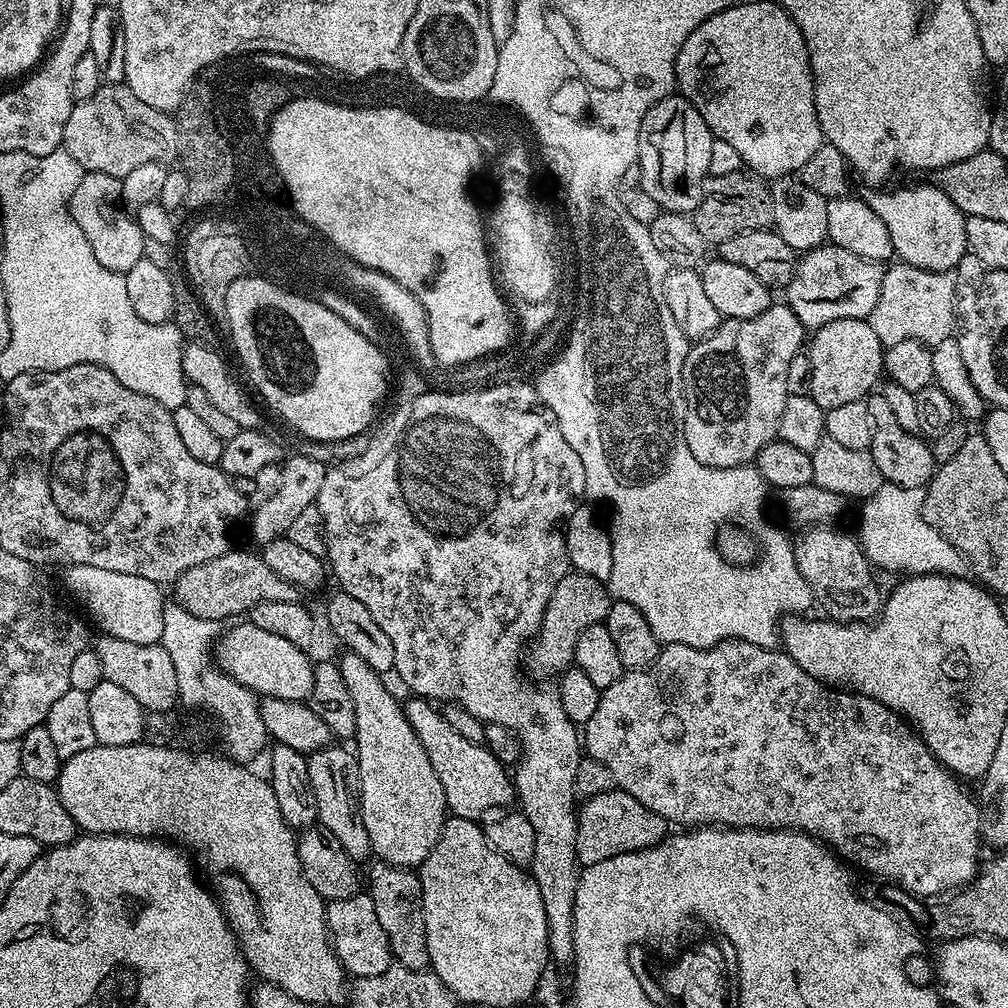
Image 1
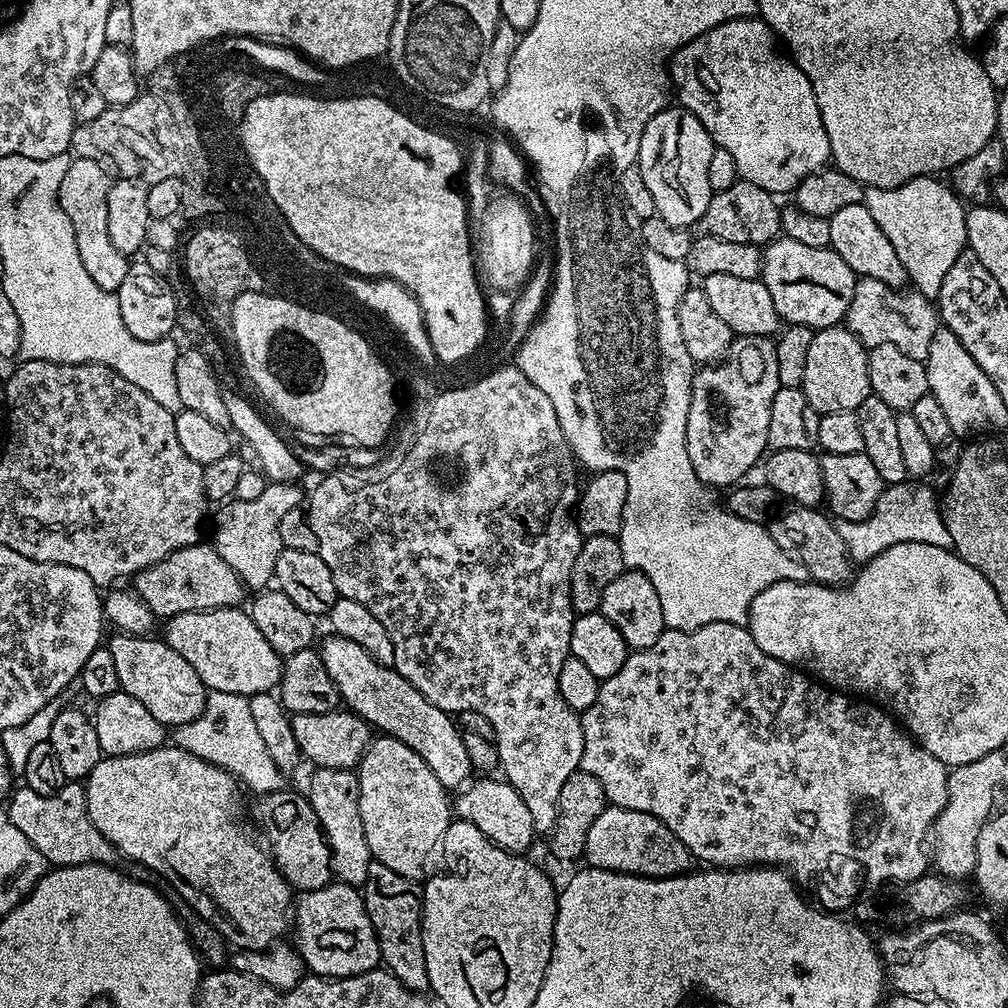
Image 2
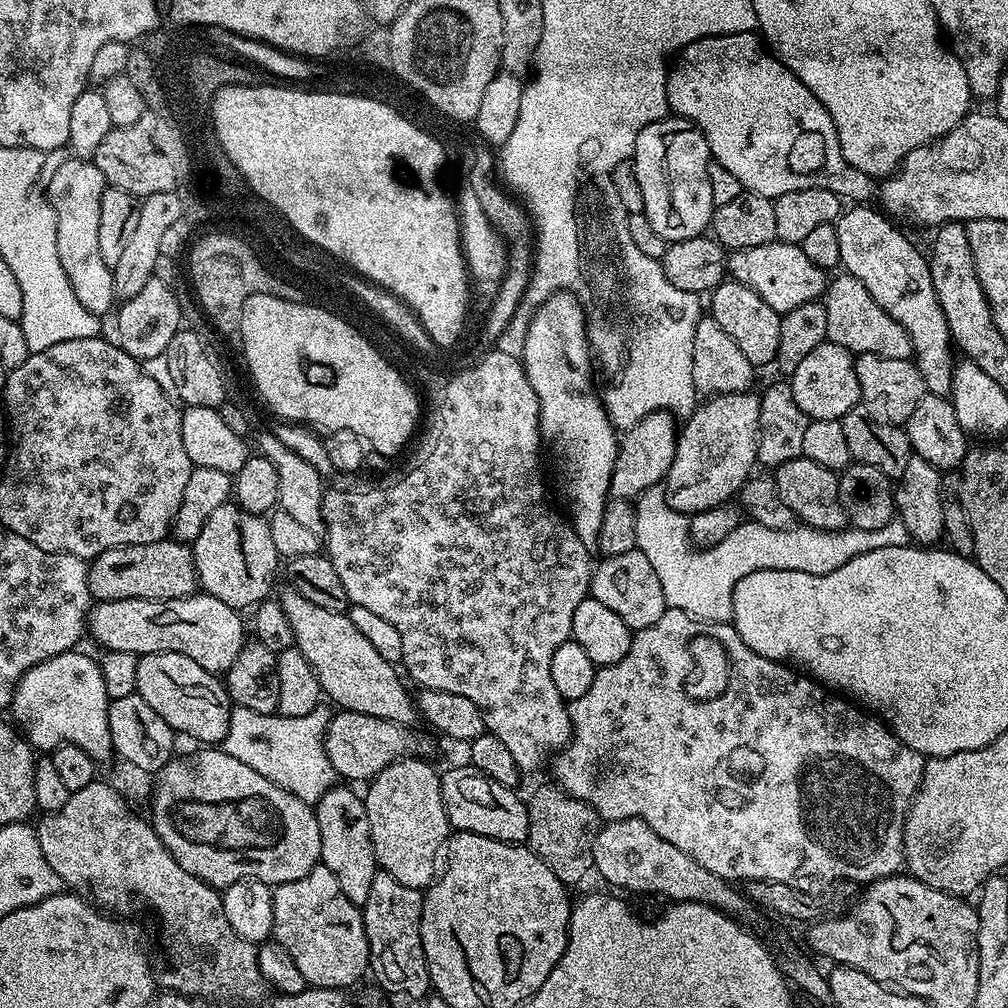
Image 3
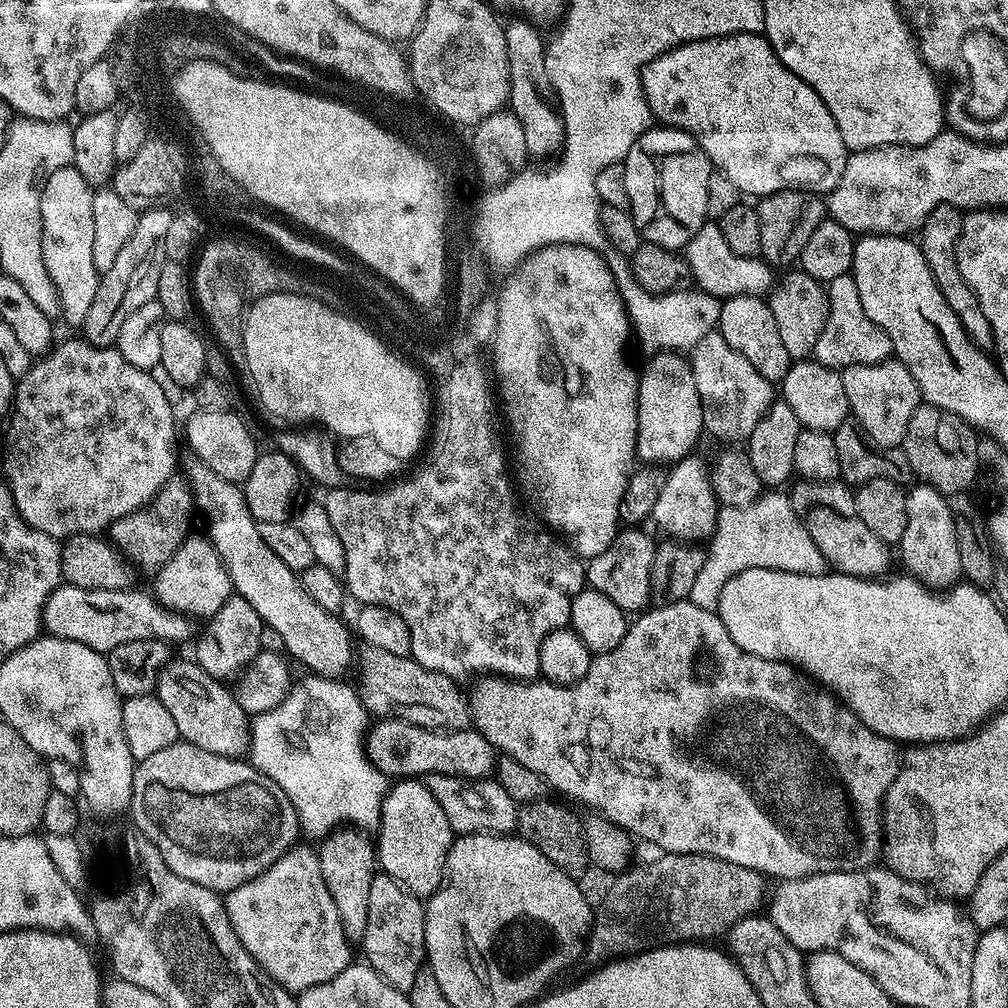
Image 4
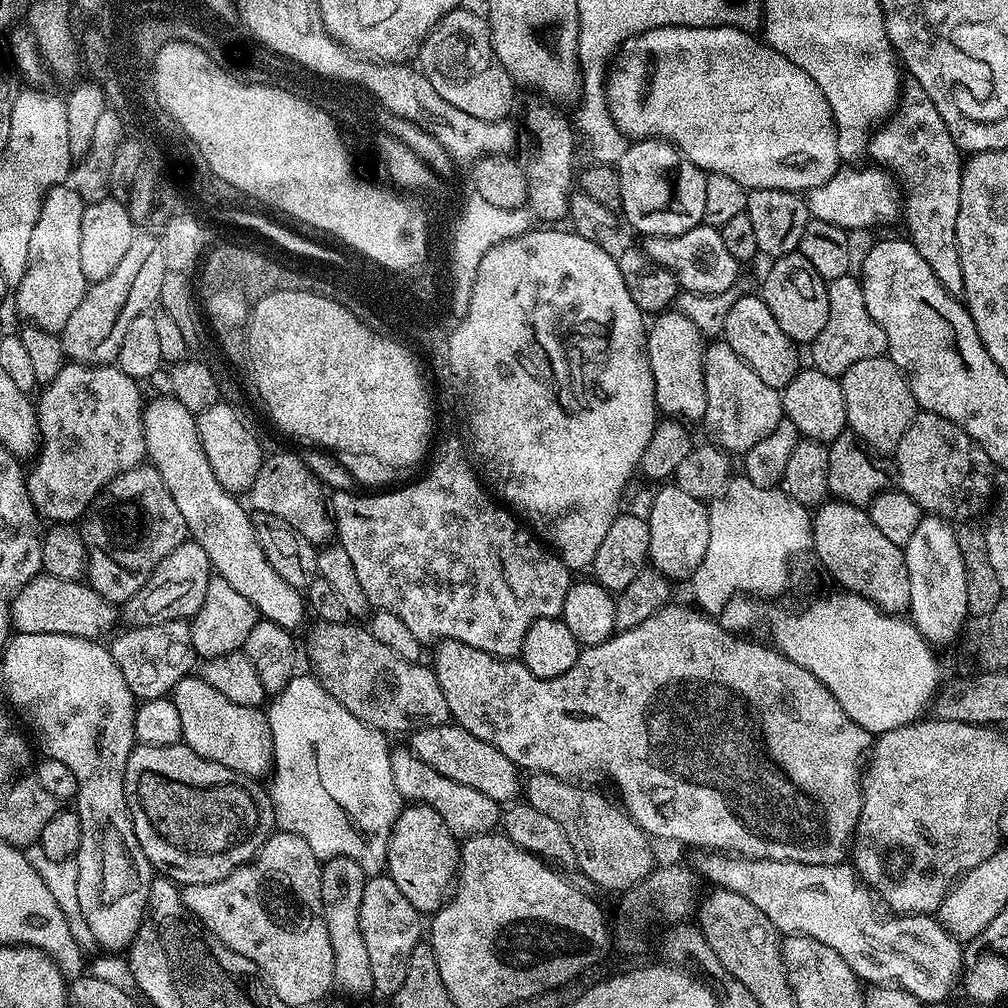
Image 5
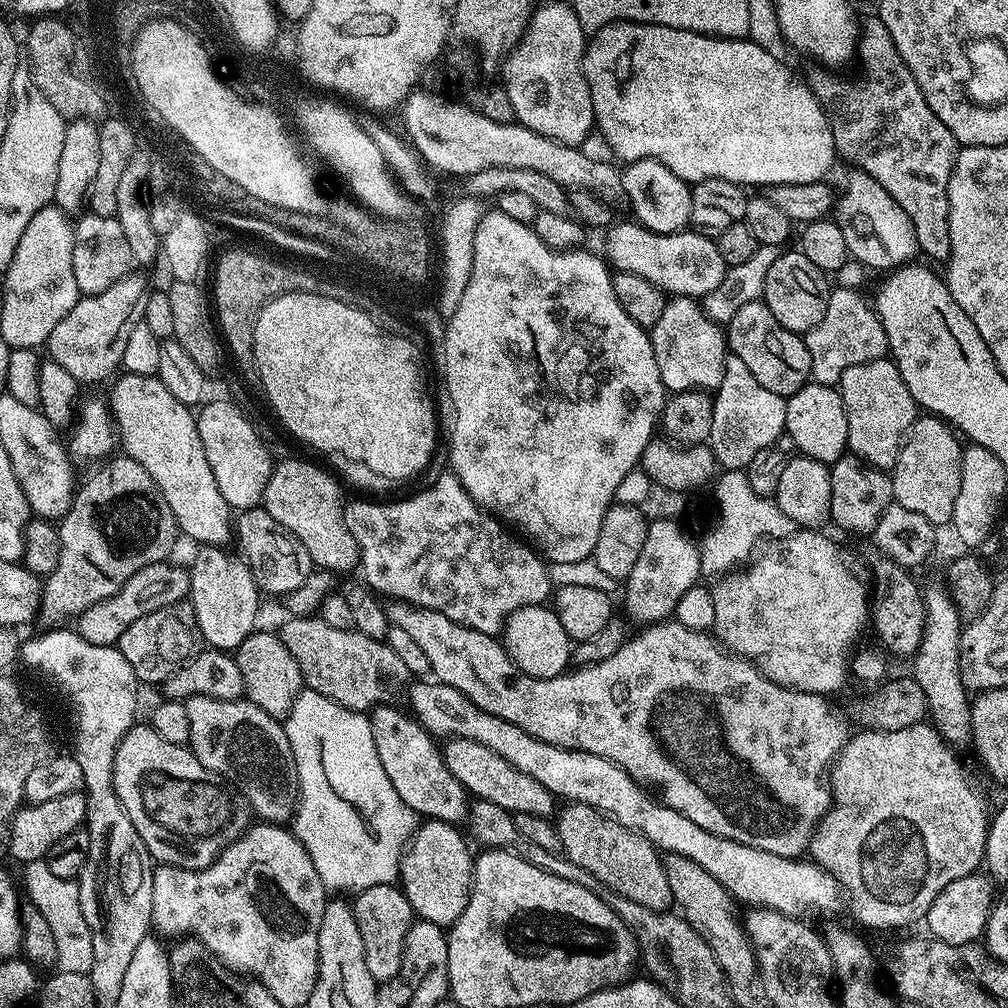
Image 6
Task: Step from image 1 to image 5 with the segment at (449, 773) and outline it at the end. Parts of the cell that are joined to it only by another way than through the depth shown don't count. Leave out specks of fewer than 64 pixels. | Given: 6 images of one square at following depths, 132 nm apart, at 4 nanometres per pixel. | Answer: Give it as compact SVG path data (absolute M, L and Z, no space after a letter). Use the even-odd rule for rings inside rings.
M171 394L160 396L157 400L149 399L145 409L145 436L148 446L147 457L162 474L162 482L166 482L166 488L170 490L170 496L174 498L174 503L184 519L183 527L190 533L191 539L195 540L198 546L202 546L202 550L206 550L215 575L230 582L230 586L234 586L234 590L238 590L242 598L246 598L256 607L257 613L263 619L283 628L296 630L303 622L304 616L306 617L305 597L301 589L290 586L290 582L286 582L286 578L280 577L278 570L274 570L274 566L266 562L266 554L262 554L262 546L258 546L249 509L243 503L240 505L236 501L239 499L233 493L227 492L218 482L218 478L214 478L214 470L210 470L206 450L202 450L202 442L198 438L194 413L186 410L186 406L182 406L182 402L178 402Z

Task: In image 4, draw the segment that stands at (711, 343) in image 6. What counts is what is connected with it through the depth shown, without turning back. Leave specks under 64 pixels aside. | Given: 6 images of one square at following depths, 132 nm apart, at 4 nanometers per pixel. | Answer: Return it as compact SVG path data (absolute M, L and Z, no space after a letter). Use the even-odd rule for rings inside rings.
M672 352L657 353L642 372L636 389L638 430L636 431L636 459L644 466L671 466L683 460L693 451L704 432L702 402L698 398L698 386L694 386L692 365L683 355Z

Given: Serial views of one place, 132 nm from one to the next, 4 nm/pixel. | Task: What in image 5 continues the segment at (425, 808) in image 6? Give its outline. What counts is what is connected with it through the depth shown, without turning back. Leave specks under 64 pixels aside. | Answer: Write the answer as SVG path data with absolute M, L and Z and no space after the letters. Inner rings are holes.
M398 750L392 752L392 773L394 786L398 786L398 794L405 801L430 806L446 822L453 836L461 841L471 836L486 836L495 833L502 824L502 804L494 798L486 798L486 794L478 794L478 790L470 790L470 786L462 786L462 782L454 782L438 770L426 766L411 751Z

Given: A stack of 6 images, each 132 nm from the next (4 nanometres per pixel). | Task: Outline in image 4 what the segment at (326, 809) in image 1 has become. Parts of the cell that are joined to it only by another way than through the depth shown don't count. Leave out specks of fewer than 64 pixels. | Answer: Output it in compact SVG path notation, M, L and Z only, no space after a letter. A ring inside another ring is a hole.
M336 826L318 844L326 890L330 890L334 906L338 906L342 930L352 942L363 941L366 934L366 917L370 911L370 882L374 882L378 874L376 845L364 836L367 835L356 826Z

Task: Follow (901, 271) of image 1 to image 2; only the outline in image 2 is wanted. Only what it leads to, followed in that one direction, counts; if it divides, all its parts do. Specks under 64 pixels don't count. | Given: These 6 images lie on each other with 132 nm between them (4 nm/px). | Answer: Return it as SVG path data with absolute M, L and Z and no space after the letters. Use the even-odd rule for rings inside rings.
M874 278L857 279L854 298L846 317L846 327L861 340L867 349L874 346L898 346L902 354L925 361L930 350L930 340L938 325L938 308L915 290L900 291Z

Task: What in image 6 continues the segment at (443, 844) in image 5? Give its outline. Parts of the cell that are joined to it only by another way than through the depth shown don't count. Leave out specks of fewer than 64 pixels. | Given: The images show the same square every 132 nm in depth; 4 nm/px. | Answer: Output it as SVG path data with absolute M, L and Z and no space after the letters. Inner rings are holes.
M425 819L413 832L407 848L400 857L398 884L404 897L410 902L413 913L419 919L429 920L441 926L450 926L468 905L474 852L468 849L460 830L455 824L443 824L441 820Z

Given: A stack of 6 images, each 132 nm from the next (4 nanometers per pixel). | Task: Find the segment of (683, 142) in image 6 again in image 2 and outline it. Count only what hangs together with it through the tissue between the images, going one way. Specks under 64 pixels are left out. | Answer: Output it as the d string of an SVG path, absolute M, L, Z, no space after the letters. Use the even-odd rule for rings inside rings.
M753 18L751 20L722 22L718 26L711 28L706 34L702 34L688 44L682 45L670 61L670 84L674 89L675 99L677 96L680 99L677 101L682 107L690 114L694 114L694 118L698 118L698 122L702 122L702 126L707 130L713 145L726 150L726 154L730 154L730 158L734 158L736 175L741 180L749 180L754 186L762 186L762 190L773 194L781 194L780 192L791 193L807 176L819 172L821 168L829 163L832 155L830 138L826 138L826 126L822 126L822 114L818 110L818 102L814 98L810 78L806 78L806 74L797 66L795 60L785 55L781 45L778 43L776 33L772 31L772 28L765 20ZM930 175L914 178L901 188L865 187L862 201L890 246L894 246L894 254L898 254L898 262L902 262L908 275L908 284L930 301L939 297L946 273L958 262L958 254L965 252L968 243L965 205L945 181L944 184Z

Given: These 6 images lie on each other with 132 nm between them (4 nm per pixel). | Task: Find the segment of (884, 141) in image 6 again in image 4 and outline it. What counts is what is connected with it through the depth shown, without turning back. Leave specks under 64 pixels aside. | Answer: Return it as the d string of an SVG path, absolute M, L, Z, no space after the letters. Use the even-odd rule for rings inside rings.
M948 204L938 206L928 215L926 222L918 233L918 243L922 250L922 258L926 258L926 266L930 266L930 274L934 274L934 282L938 282L938 290L942 290L942 298L950 305L950 310L958 314L958 322L966 330L972 341L985 350L993 347L990 322L986 322L986 314L982 314L982 306L978 306L978 298L970 286L966 286L966 278L958 270L956 247L958 238L962 234L965 213L958 208L951 208Z

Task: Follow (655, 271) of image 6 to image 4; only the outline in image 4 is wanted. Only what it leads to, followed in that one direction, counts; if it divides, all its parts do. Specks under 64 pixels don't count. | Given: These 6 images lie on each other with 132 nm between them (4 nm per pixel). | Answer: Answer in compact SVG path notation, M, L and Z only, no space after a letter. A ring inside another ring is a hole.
M705 222L690 238L690 242L683 249L682 255L688 261L692 270L694 284L699 291L709 292L717 298L729 296L758 296L767 297L773 291L772 275L774 269L767 260L760 256L743 256L734 254L726 238L722 238L722 230L719 223Z

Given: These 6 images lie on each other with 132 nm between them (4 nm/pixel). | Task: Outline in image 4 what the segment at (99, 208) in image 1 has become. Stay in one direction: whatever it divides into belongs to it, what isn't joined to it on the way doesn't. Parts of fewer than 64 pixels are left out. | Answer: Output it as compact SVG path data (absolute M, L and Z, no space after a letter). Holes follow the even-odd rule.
M74 167L59 168L44 179L40 190L40 209L42 210L42 258L46 262L46 272L57 290L59 311L70 323L83 326L86 314L94 302L101 273L94 266L94 188Z

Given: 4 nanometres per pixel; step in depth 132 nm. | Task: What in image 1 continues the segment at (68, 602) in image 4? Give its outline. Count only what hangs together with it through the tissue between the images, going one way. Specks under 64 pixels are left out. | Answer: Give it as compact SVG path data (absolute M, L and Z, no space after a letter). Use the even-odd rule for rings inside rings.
M236 622L232 626L219 637L214 648L214 659L220 670L257 697L307 701L314 686L314 660L308 657L309 653L287 638L270 634L270 630L261 630L251 622Z

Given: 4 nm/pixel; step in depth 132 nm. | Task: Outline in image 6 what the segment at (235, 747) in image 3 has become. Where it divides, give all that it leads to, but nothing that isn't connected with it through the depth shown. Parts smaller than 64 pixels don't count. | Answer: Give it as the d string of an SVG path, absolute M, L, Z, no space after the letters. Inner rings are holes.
M302 690L297 694L296 701L292 703L292 708L283 721L283 726L286 738L290 742L290 750L294 754L296 787L298 789L296 809L290 820L290 828L310 854L310 862L314 862L314 870L318 870L318 878L322 878L325 889L338 888L342 891L339 893L344 894L344 891L348 890L350 894L355 894L370 886L396 884L400 879L400 857L418 827L418 817L414 810L410 810L410 806L406 806L406 802L402 802L402 798L398 798L398 790L394 790L394 786L390 786L390 778L386 778L386 770L382 770L382 761L378 759L378 750L374 746L371 719L363 712L352 712L348 708L338 706L338 702L334 702L322 694L311 690Z

